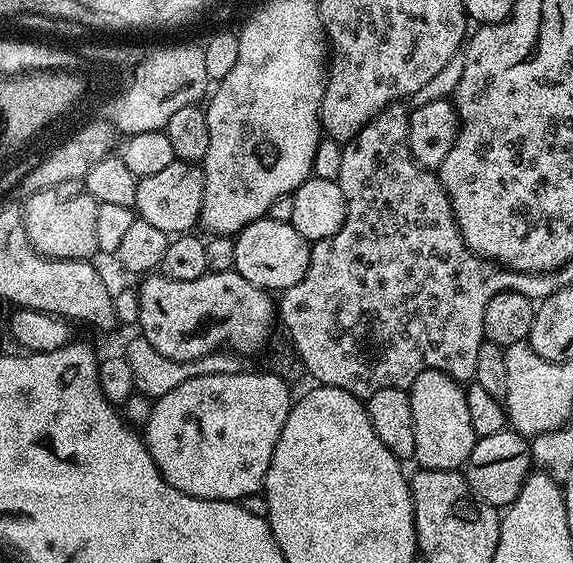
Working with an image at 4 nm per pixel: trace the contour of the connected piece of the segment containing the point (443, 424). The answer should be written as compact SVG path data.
M424 369L407 392L415 431L413 461L422 469L460 470L478 439L471 427L462 382L438 369Z

